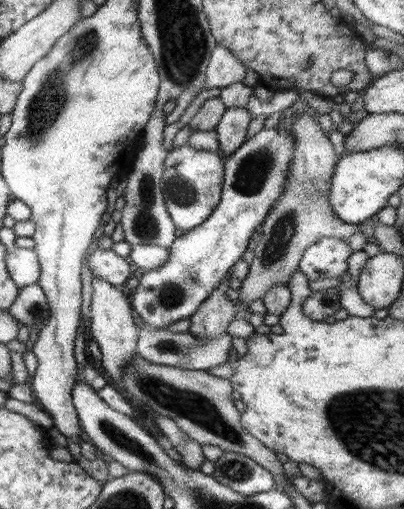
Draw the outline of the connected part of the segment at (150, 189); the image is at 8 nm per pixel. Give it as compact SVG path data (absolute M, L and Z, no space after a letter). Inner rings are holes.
M161 109L152 113L143 128L143 146L137 151L130 170L126 174L126 186L123 190L125 202L120 210L122 216L119 222L122 224L122 232L124 232L123 241L127 242L130 247L135 244L147 244L147 246L160 246L168 249L176 238L175 226L164 206L164 196L160 190L160 179L164 173L164 159L168 156L168 151L164 150L164 146L162 146L164 119L165 116Z

